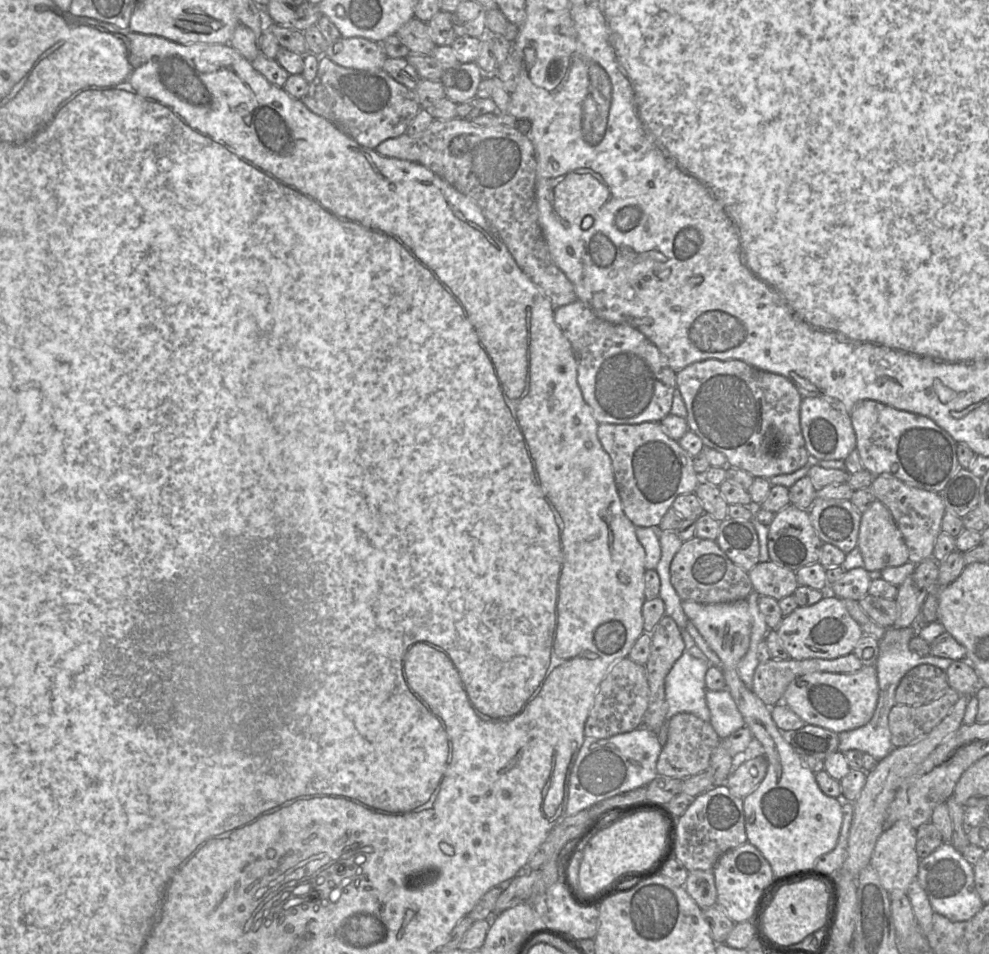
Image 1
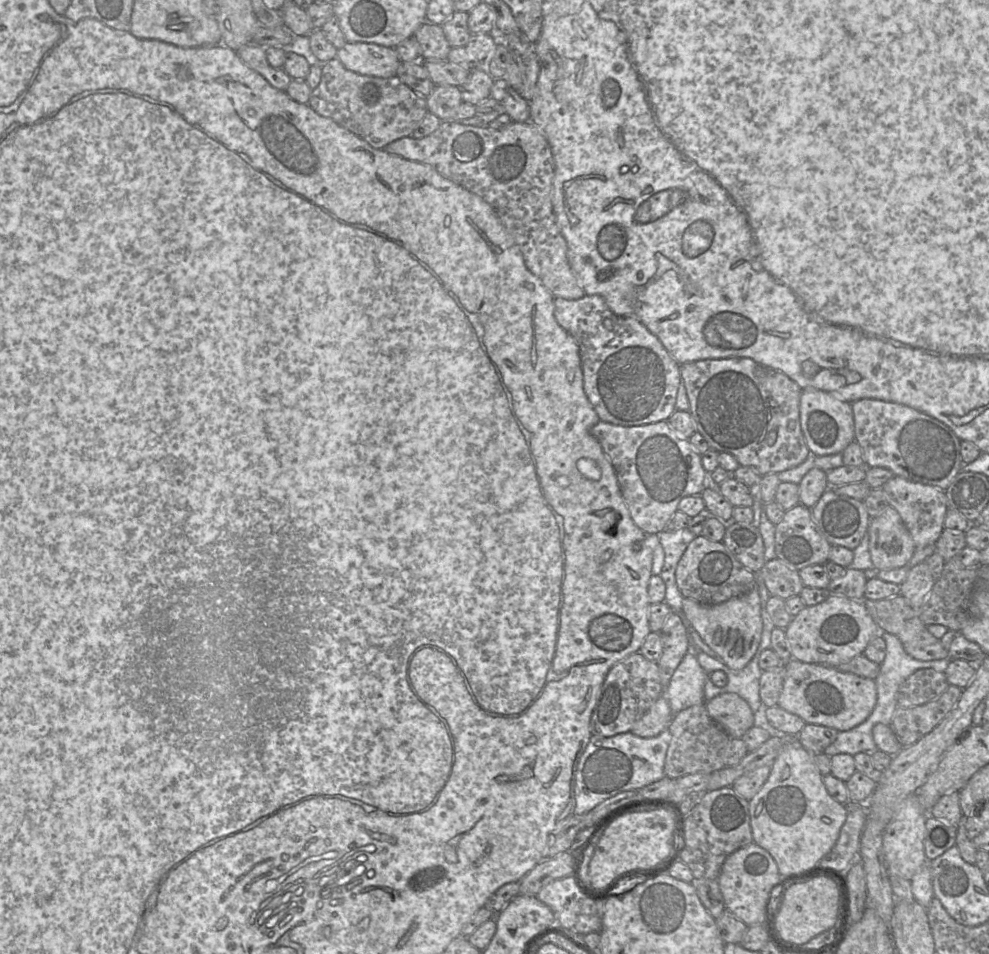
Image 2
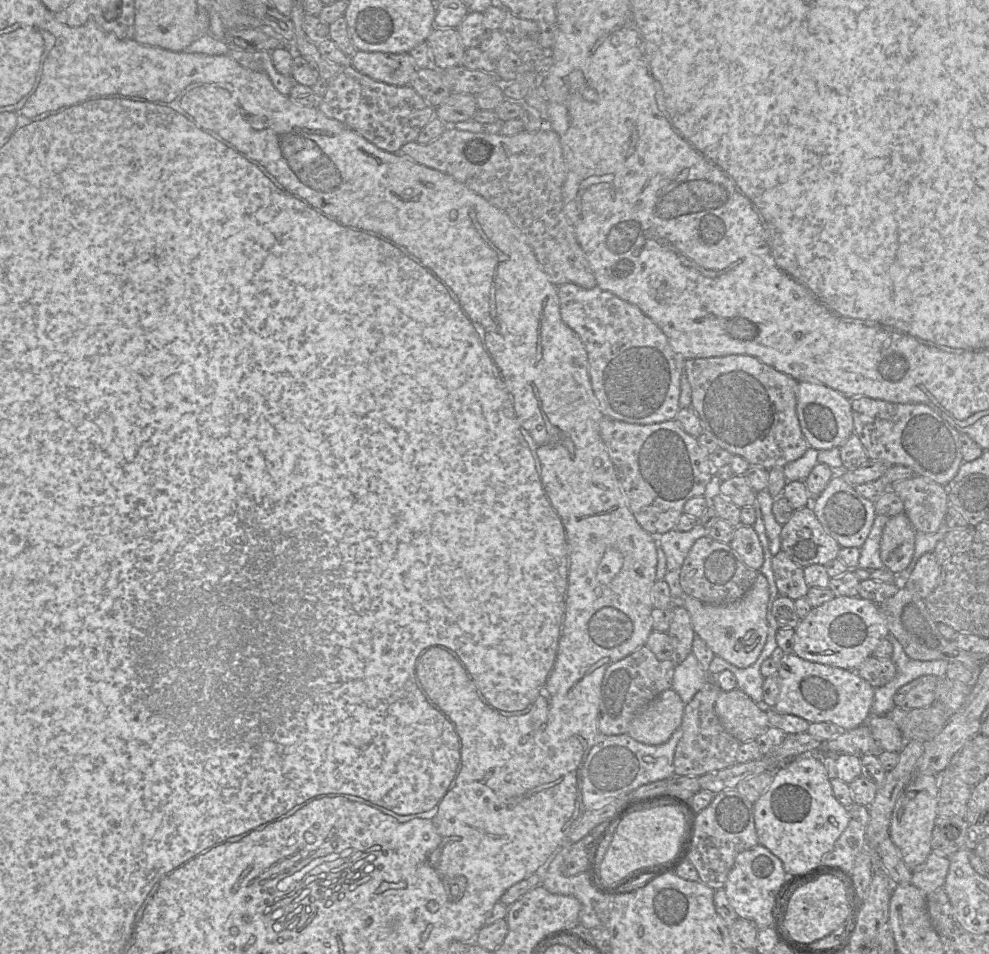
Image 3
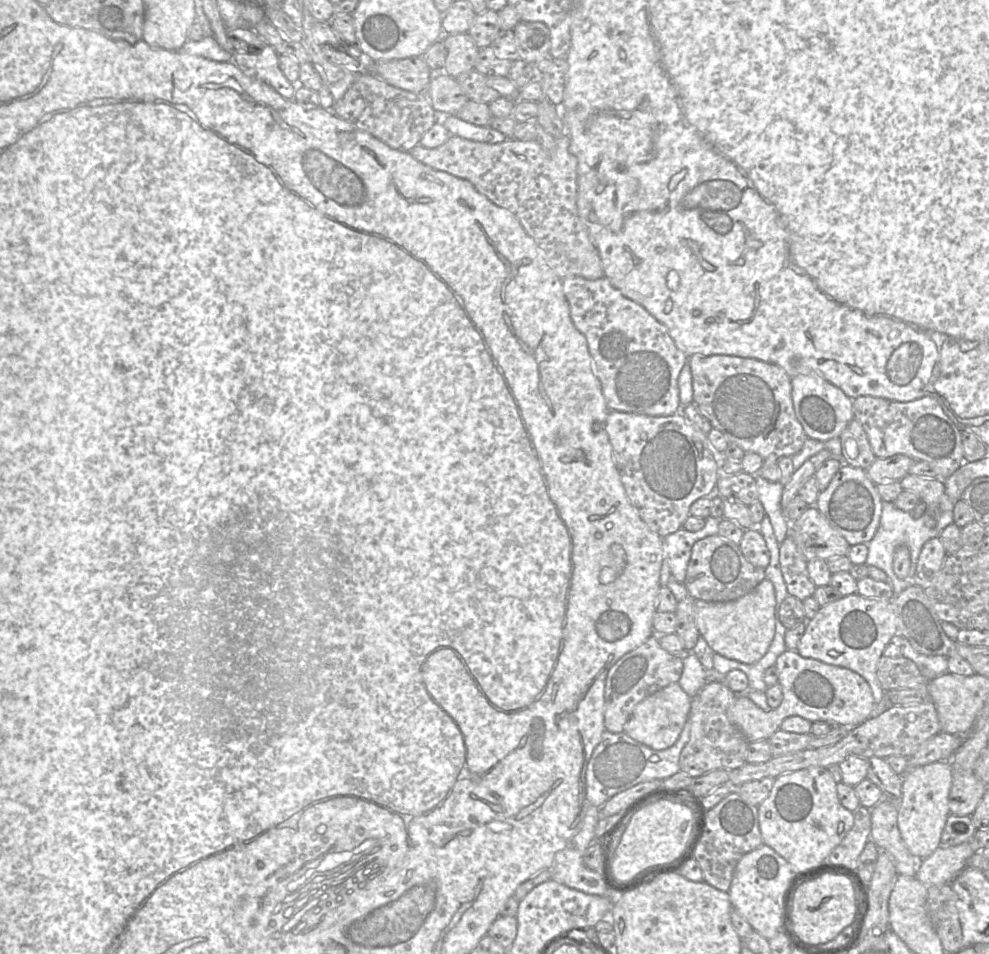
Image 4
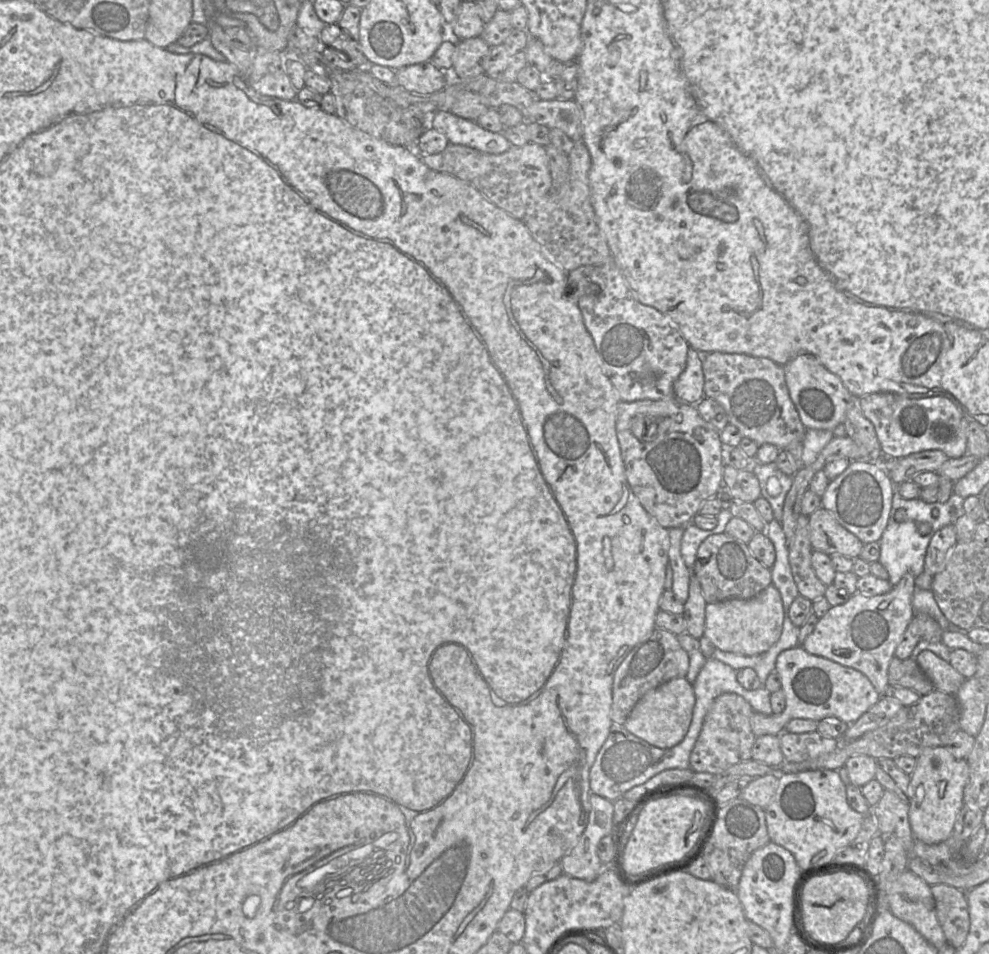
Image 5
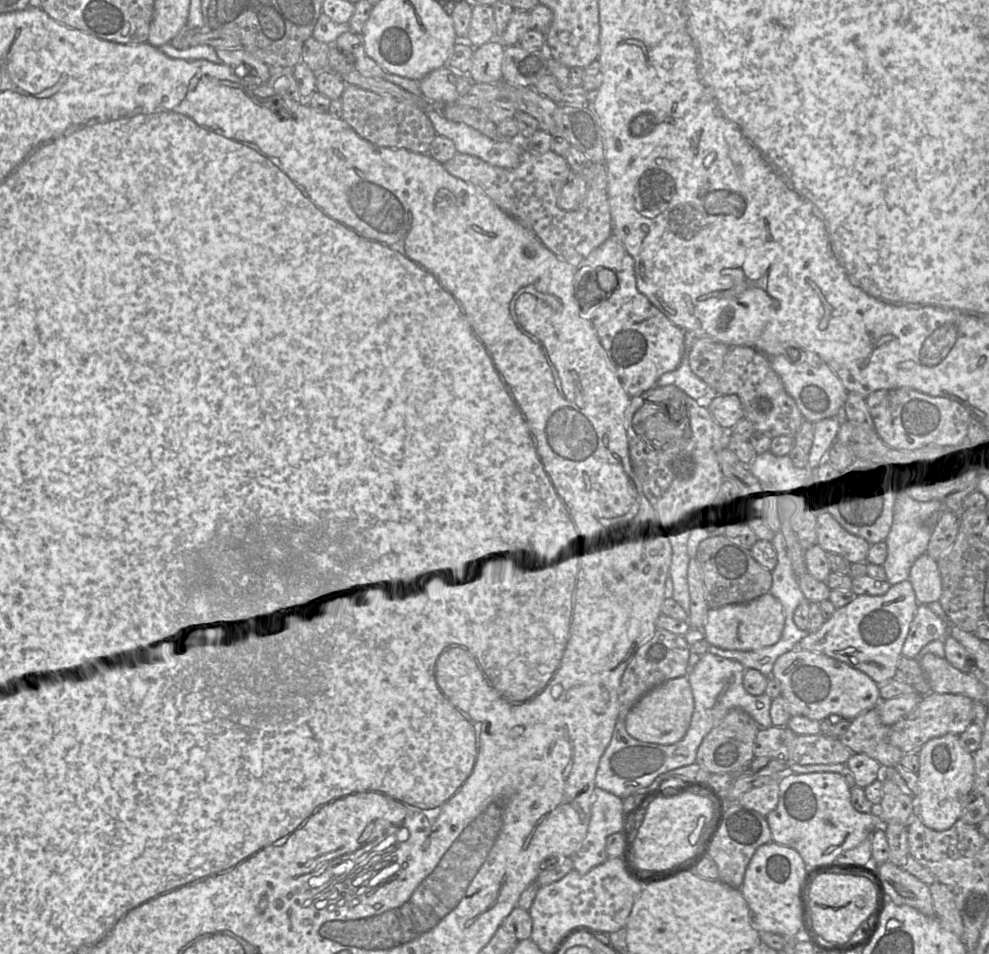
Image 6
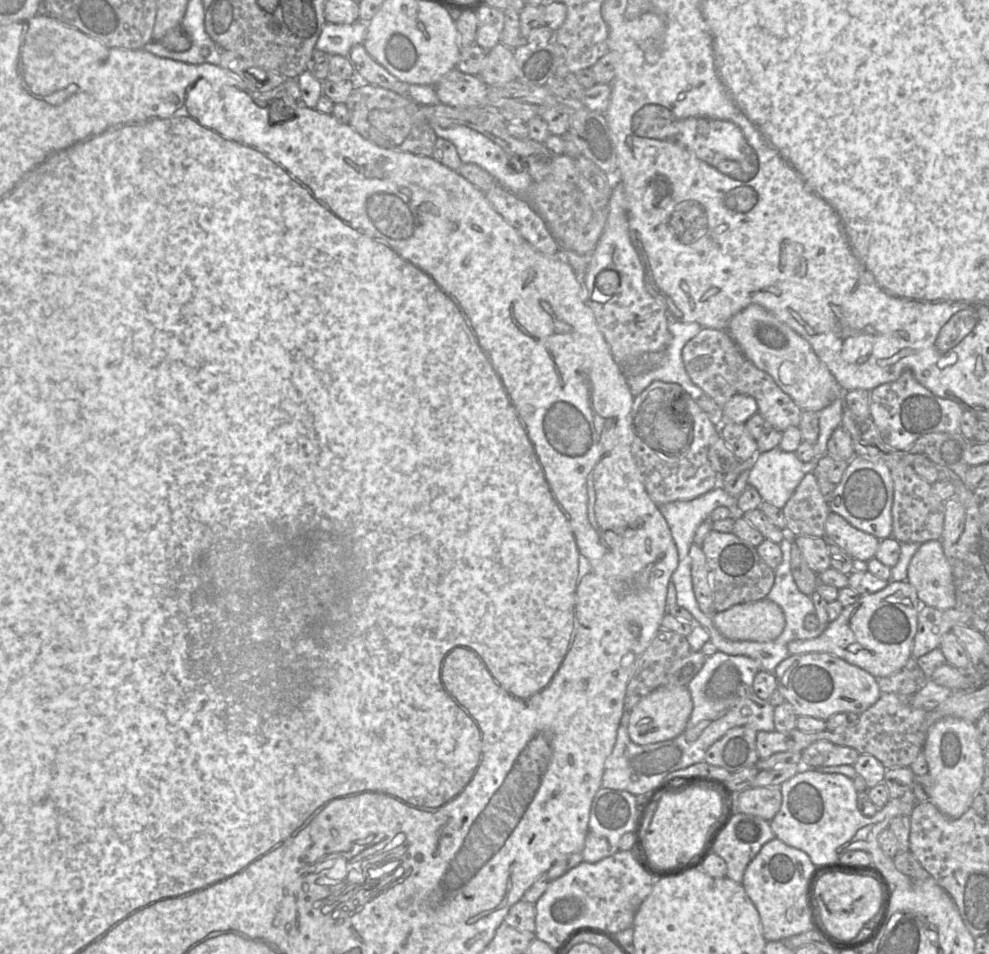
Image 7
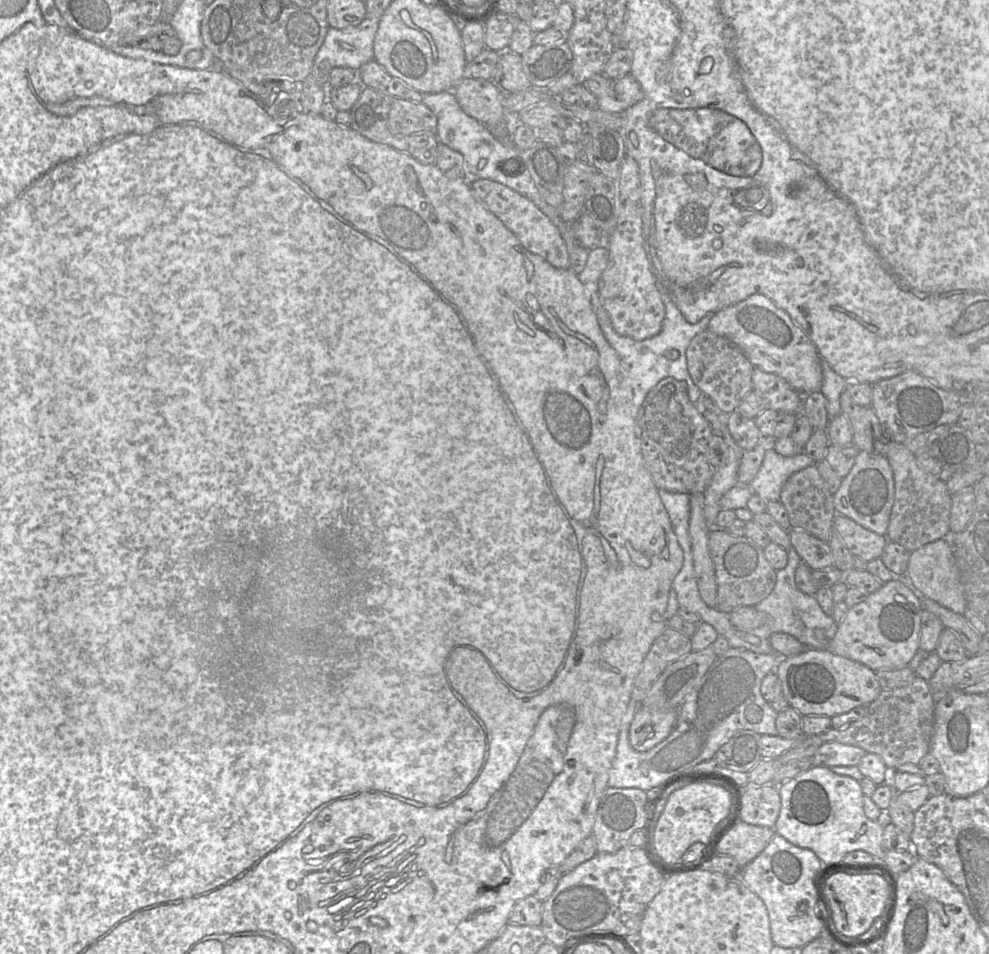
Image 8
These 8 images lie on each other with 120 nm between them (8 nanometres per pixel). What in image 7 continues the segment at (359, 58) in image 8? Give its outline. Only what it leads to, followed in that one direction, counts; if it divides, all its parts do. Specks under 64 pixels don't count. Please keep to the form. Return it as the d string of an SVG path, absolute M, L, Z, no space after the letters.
M356 21L353 24L333 24L326 22L315 48L329 55L348 57L351 48L363 44L367 33L367 23Z

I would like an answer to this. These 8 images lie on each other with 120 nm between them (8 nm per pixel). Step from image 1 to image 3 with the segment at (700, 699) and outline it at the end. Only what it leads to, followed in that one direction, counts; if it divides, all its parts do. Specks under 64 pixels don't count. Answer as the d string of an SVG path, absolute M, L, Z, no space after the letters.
M690 653L685 660L675 666L672 689L684 704L689 703L706 682L707 672L701 668L694 654Z

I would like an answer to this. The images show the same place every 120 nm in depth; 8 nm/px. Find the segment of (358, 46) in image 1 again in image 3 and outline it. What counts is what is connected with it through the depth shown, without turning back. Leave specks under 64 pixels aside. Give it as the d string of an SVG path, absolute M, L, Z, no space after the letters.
M358 50L352 66L360 73L394 86L410 85L418 67L409 53L365 52Z

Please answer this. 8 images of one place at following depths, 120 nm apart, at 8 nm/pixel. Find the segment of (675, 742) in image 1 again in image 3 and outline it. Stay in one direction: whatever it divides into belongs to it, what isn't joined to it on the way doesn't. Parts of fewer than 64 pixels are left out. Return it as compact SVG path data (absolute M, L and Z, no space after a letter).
M706 682L692 700L685 704L680 725L683 734L673 759L674 775L700 777L737 763L736 755L741 743L724 729L715 712L715 702L721 692L716 682Z

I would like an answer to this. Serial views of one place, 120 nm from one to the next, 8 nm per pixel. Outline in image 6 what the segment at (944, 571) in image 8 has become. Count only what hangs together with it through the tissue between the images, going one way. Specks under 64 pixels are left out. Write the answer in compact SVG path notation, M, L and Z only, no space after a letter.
M927 553L921 555L910 570L909 581L919 605L939 601L942 594L942 580L938 562Z

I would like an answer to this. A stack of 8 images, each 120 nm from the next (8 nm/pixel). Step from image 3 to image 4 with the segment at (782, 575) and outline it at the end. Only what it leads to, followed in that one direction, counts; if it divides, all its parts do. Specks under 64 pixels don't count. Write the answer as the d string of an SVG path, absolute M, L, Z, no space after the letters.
M790 534L780 544L779 562L788 593L801 601L813 596L816 585L807 570L808 560Z

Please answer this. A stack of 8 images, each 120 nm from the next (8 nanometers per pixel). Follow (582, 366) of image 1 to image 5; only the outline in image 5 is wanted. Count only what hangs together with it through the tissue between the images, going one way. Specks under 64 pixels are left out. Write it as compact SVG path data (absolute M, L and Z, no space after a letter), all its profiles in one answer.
M613 260L601 266L580 266L567 273L568 292L577 303L603 370L622 402L673 398L673 386L686 367L689 344L669 316L641 303Z

